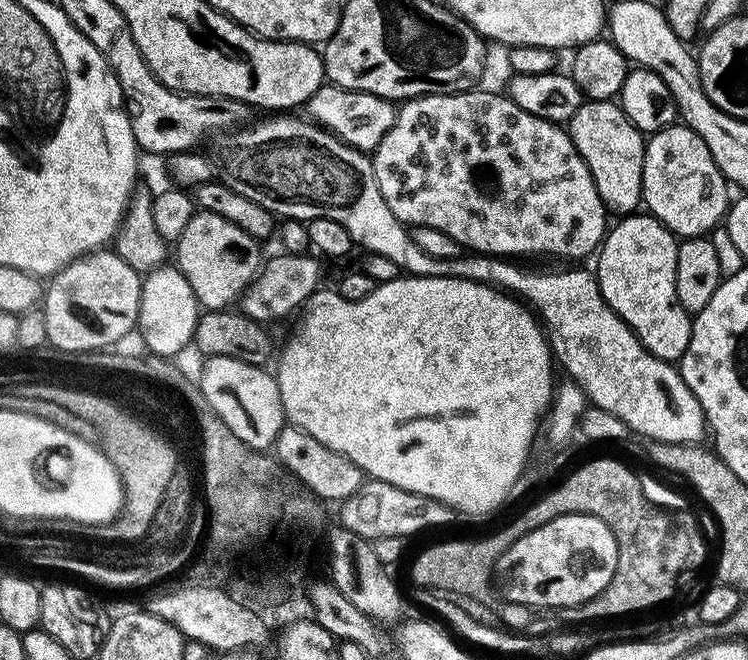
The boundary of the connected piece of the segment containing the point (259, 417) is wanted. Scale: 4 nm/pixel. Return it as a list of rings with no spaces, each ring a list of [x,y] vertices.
[[[210,356],[203,363],[204,369],[198,376],[198,383],[206,401],[217,411],[218,417],[226,422],[229,430],[246,446],[257,450],[271,449],[280,431],[286,427],[275,375],[263,367],[247,364],[238,358]]]

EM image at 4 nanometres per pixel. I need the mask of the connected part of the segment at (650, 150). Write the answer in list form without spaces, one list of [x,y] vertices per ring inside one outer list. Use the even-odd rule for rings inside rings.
[[[680,122],[647,137],[642,186],[643,207],[677,238],[711,233],[723,221],[730,203],[730,184],[715,164],[706,143]]]

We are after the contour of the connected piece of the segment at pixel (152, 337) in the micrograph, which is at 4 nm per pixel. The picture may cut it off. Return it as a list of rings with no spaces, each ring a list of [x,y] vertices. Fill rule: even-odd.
[[[175,266],[155,268],[143,277],[140,286],[140,318],[138,333],[144,339],[143,346],[149,353],[164,357],[177,357],[178,352],[193,343],[192,334],[196,329],[198,305],[190,282]]]

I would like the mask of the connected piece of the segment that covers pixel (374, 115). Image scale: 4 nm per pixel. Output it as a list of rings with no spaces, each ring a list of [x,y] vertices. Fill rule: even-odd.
[[[325,82],[310,97],[306,105],[306,116],[312,123],[320,125],[328,132],[333,132],[335,136],[345,140],[351,148],[359,148],[360,151],[369,154],[376,151],[386,130],[394,126],[397,111],[397,105],[391,100],[369,92],[355,92],[339,88],[337,84],[331,82]]]

